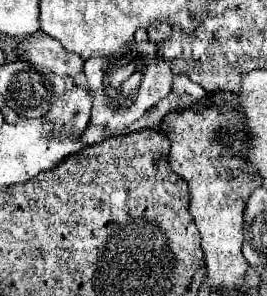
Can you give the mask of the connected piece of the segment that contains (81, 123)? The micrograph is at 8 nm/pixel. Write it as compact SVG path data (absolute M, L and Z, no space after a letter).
M74 86L50 106L44 120L54 124L54 128L66 128L66 132L84 132L90 120L90 108L90 92L86 88Z

